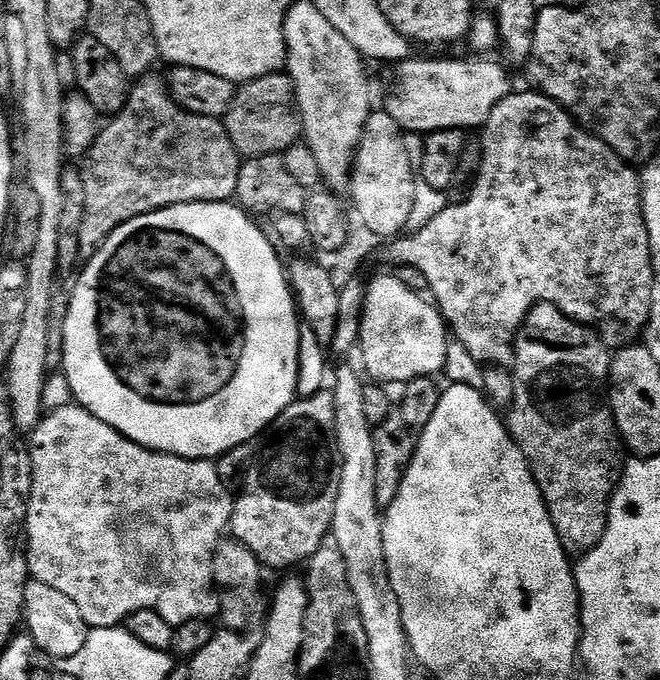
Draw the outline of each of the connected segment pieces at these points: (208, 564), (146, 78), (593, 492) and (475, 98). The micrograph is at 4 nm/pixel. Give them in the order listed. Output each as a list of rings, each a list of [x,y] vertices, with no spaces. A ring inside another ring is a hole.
[[[75,402],[62,406],[62,410],[54,410],[53,412],[47,413],[47,415],[41,419],[37,428],[32,429],[30,439],[32,439],[32,444],[30,440],[30,451],[32,453],[32,493],[30,494],[30,506],[28,507],[28,571],[31,579],[54,587],[55,590],[58,590],[61,594],[66,594],[66,596],[74,602],[75,606],[78,606],[78,611],[82,614],[84,621],[87,622],[89,629],[114,628],[123,625],[128,617],[134,615],[138,610],[150,610],[151,608],[153,608],[166,623],[173,626],[179,626],[191,620],[204,620],[205,618],[212,618],[217,615],[218,596],[214,591],[212,582],[212,562],[217,546],[220,544],[225,533],[229,531],[232,522],[234,496],[233,493],[226,490],[226,486],[222,486],[222,478],[218,478],[218,470],[212,460],[188,460],[185,456],[170,456],[167,452],[153,452],[151,448],[144,448],[140,444],[135,444],[133,440],[126,438],[118,430],[106,426],[106,422],[94,418],[94,414],[90,414],[85,408],[81,408],[80,405]]]
[[[145,74],[131,85],[128,101],[124,103],[124,109],[117,112],[115,116],[107,121],[108,125],[99,129],[96,140],[92,143],[91,148],[83,153],[82,173],[85,182],[85,213],[83,215],[82,230],[79,235],[80,255],[87,258],[93,256],[102,246],[102,242],[106,242],[106,238],[118,226],[122,226],[126,222],[130,222],[134,218],[138,218],[142,214],[150,214],[157,212],[163,208],[170,206],[178,206],[179,204],[218,204],[228,202],[236,195],[236,187],[238,186],[238,174],[240,173],[240,165],[242,157],[236,151],[234,142],[230,138],[230,134],[224,129],[223,119],[215,116],[203,116],[202,114],[194,114],[188,112],[176,99],[172,97],[172,93],[165,81],[156,77],[156,74]]]
[[[535,304],[516,333],[510,371],[514,390],[511,407],[506,412],[506,427],[518,447],[524,451],[524,458],[540,487],[558,538],[565,549],[583,554],[599,542],[606,530],[608,502],[615,493],[622,471],[622,441],[611,407],[606,403],[610,349],[595,327],[571,320],[552,304]]]
[[[411,57],[403,61],[397,68],[398,84],[396,86],[396,98],[389,100],[386,111],[396,122],[401,131],[408,134],[428,136],[440,131],[457,131],[456,128],[483,127],[488,122],[490,114],[498,101],[511,95],[512,86],[503,63],[496,63],[492,58],[472,58],[476,60],[442,60],[440,58]]]

